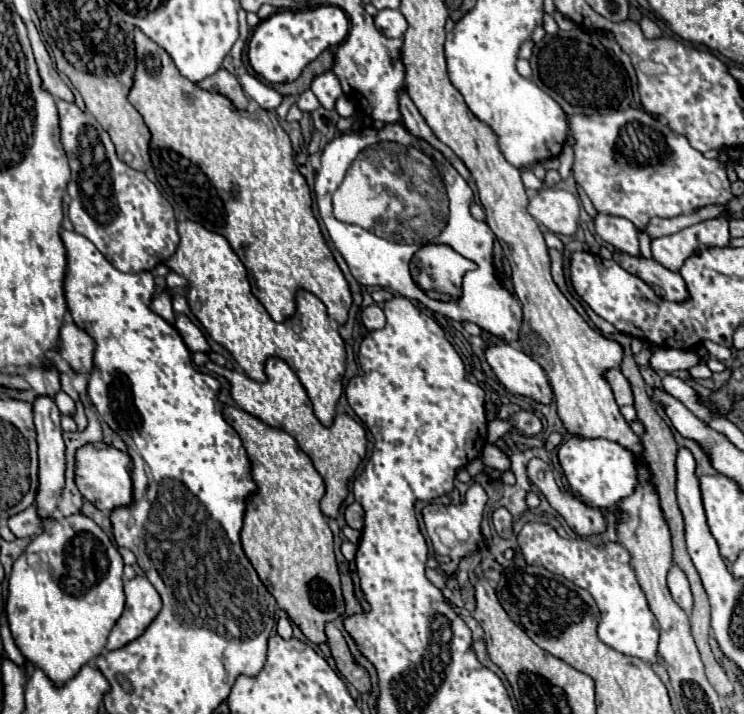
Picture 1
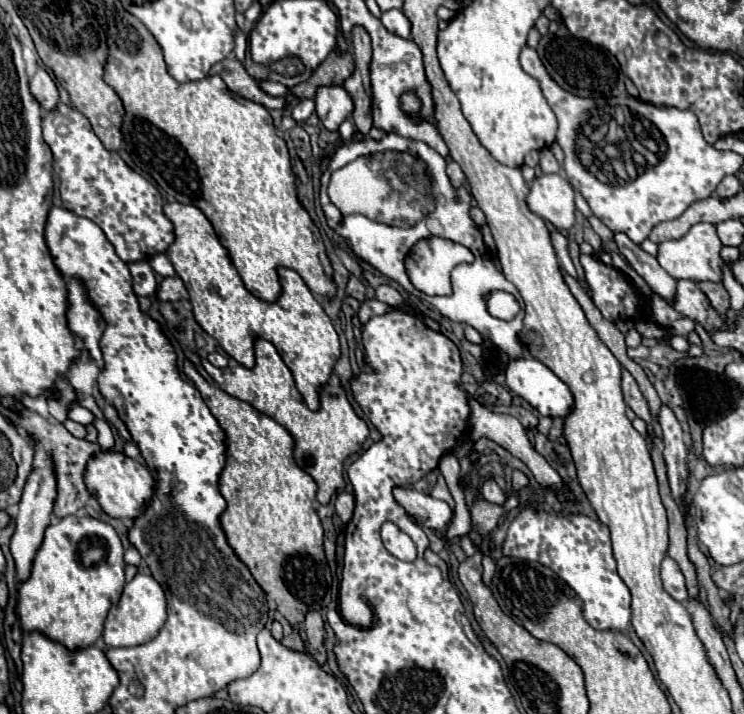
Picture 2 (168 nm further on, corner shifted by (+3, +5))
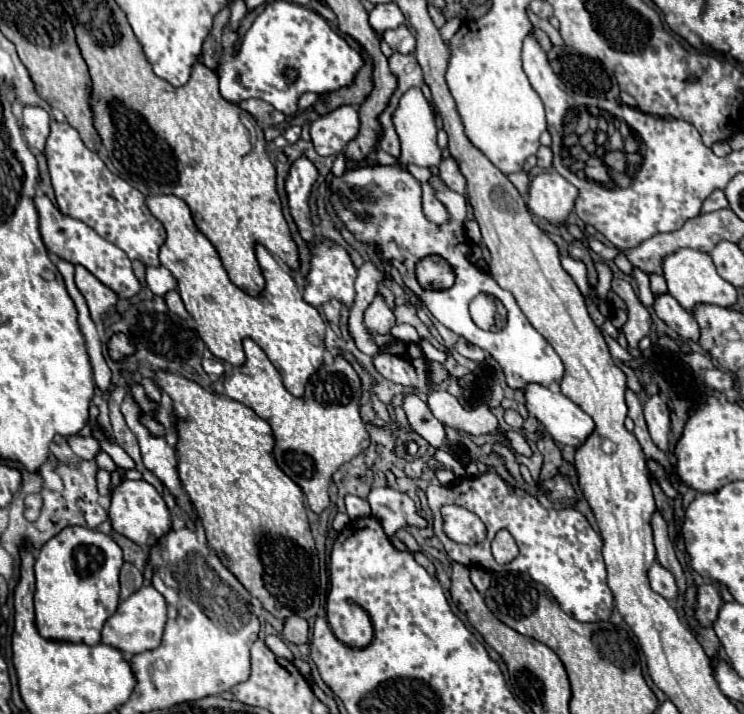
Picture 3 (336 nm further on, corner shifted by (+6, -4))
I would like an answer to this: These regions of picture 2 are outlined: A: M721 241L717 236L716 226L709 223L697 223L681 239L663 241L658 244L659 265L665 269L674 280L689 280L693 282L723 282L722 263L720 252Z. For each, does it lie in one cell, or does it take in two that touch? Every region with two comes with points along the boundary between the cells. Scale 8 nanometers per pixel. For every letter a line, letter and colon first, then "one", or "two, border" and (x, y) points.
A: one

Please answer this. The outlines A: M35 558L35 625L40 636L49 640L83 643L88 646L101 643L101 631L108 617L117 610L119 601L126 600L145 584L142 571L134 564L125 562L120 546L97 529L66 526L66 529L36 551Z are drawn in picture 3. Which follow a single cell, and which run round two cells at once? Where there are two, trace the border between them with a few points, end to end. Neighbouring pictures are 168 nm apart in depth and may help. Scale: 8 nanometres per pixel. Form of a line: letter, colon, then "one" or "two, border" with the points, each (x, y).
A: two, border (124, 561), (118, 575), (119, 600)

